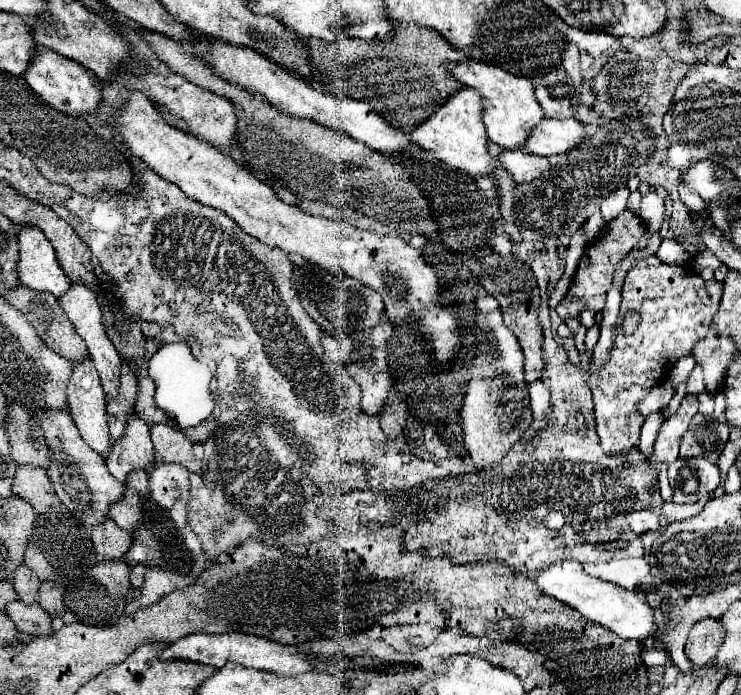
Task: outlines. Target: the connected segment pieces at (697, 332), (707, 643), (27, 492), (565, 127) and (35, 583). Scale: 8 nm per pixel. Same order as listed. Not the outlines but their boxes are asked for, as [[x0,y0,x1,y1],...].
[[585,256,723,458],[685,618,723,668],[13,466,53,514],[521,118,585,156],[13,566,39,602]]

